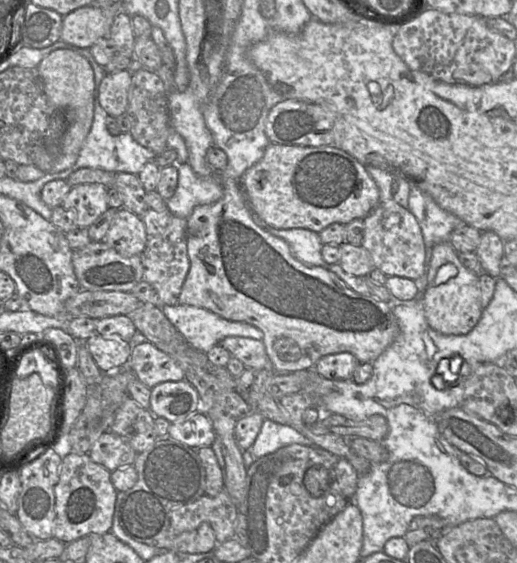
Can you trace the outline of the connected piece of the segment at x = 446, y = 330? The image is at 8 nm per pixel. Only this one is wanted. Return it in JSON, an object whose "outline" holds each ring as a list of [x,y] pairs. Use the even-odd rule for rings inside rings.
{"outline":[[[449,241],[435,245],[427,267],[427,287],[423,293],[426,320],[435,331],[444,335],[468,334],[482,315],[479,277],[464,267],[458,252]]]}

